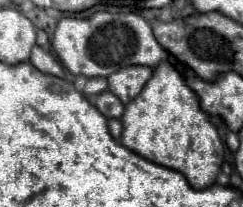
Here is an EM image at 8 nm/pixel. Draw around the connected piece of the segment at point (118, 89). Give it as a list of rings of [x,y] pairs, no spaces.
[[[130,65],[108,77],[108,89],[114,95],[118,95],[122,103],[128,103],[142,91],[142,87],[150,77],[152,77],[152,67]]]

